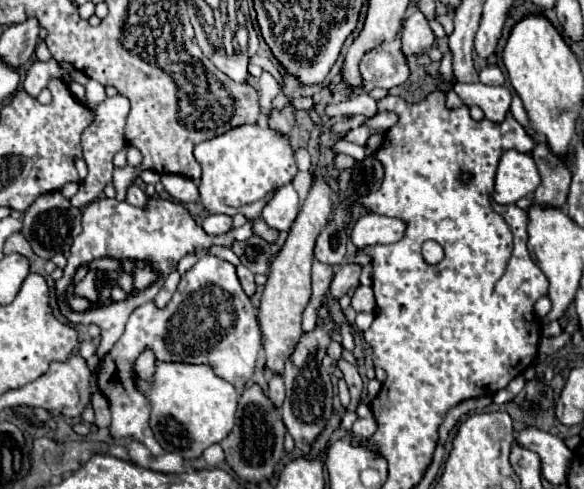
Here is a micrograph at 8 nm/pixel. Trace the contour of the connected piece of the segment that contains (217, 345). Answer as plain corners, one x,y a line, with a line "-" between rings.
208,252
200,254
200,260
188,272
182,274
182,280
180,280
172,300
166,304
166,308
148,310
148,302
138,306
130,314
130,320
128,320
126,330
120,336
120,340
102,358
96,376
98,376
98,388
104,394
104,398
108,400
108,406
110,406
110,412
112,412
110,434
114,438
132,436
138,442
142,442
154,456
162,456
164,454
164,448
158,444
158,440
154,440
154,432
152,432
150,422
148,422
150,420
150,402
136,388
134,360
144,350
152,350
156,360
162,360
162,362
206,364
206,366
210,366
216,372
216,376
220,376
222,380
230,382
236,390
242,390
252,378
260,348
262,348
262,334
260,334
260,326
258,326
258,318
256,318
256,308
252,306
250,298
242,292
242,286
238,282
234,266
230,262
224,262
224,260
208,254

